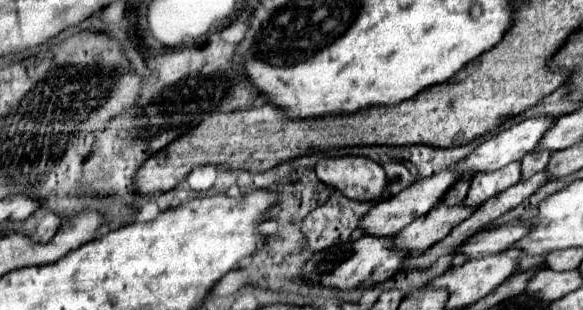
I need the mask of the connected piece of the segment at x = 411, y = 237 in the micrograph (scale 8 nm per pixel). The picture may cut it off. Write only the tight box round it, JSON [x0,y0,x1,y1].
[395,204,475,252]

